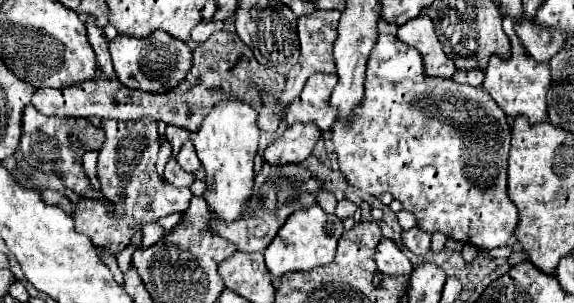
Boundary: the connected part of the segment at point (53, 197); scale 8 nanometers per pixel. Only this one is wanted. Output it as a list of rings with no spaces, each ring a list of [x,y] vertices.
[[[50,188],[38,190],[38,192],[40,192],[40,196],[42,196],[42,200],[44,200],[46,204],[54,204],[54,206],[60,206],[60,208],[68,210],[70,202],[68,202],[68,198],[64,198],[60,192],[56,192],[56,190],[50,190]]]

